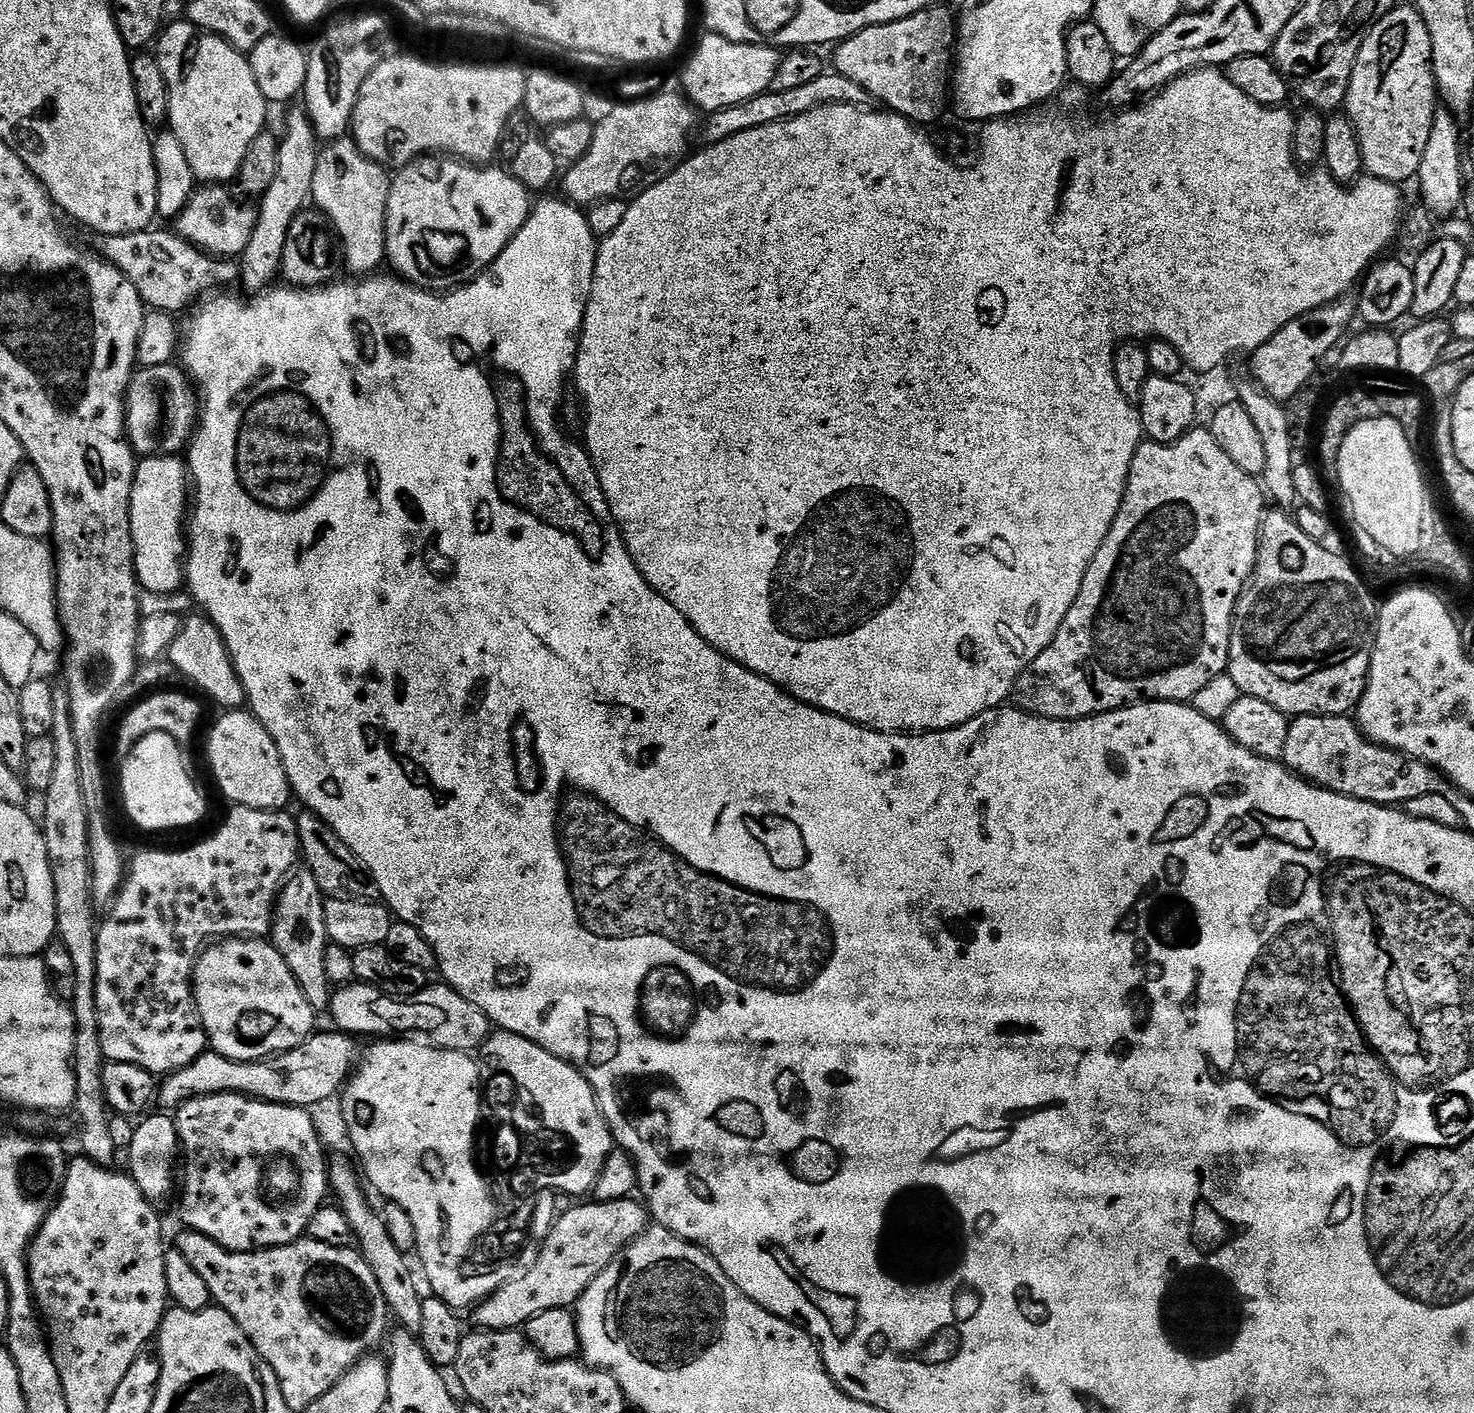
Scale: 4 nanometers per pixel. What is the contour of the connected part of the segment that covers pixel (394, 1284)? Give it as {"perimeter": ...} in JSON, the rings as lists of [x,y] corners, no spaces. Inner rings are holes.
{"perimeter":[[[332,1156],[328,1166],[328,1187],[331,1195],[336,1196],[335,1203],[346,1214],[352,1227],[352,1234],[358,1251],[364,1261],[374,1270],[374,1278],[378,1278],[378,1286],[382,1290],[382,1298],[386,1298],[391,1319],[407,1332],[418,1334],[422,1330],[422,1306],[424,1300],[420,1296],[420,1288],[408,1269],[409,1257],[394,1242],[390,1242],[390,1234],[386,1230],[386,1222],[379,1211],[372,1209],[368,1196],[364,1193],[365,1181],[358,1171],[357,1165],[344,1156]]]}

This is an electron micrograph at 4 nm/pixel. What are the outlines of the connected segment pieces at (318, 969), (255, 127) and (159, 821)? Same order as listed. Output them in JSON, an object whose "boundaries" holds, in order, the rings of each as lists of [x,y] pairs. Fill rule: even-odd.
{"boundaries":[[[[300,866],[293,871],[292,875],[284,881],[280,897],[276,900],[276,911],[272,917],[272,930],[270,933],[271,943],[275,944],[278,954],[290,966],[302,994],[306,994],[306,1002],[317,1014],[324,1014],[329,1011],[332,1002],[334,985],[326,978],[326,950],[329,946],[328,931],[326,930],[326,918],[324,917],[325,893],[320,891],[314,874],[306,866]]],[[[187,19],[170,24],[161,31],[154,48],[170,90],[170,130],[182,142],[197,181],[227,185],[235,181],[250,142],[265,131],[270,111],[268,99],[258,90],[252,61],[245,53],[220,36],[201,32]]],[[[155,732],[154,734],[146,734],[146,738],[142,738],[136,745],[130,750],[128,756],[123,757],[122,763],[124,764],[120,768],[120,796],[124,799],[124,812],[137,824],[140,828],[145,828],[148,832],[168,832],[171,828],[192,828],[204,815],[208,812],[208,800],[204,797],[202,789],[196,785],[196,780],[192,777],[192,772],[188,769],[188,760],[184,757],[185,749],[174,738],[170,738],[170,734],[165,732]]]]}

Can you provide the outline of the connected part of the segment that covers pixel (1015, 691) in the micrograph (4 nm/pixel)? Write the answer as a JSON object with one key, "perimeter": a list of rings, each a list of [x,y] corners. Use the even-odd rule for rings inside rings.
{"perimeter":[[[1201,426],[1193,427],[1191,432],[1187,432],[1185,436],[1178,438],[1173,444],[1141,442],[1138,446],[1138,450],[1130,462],[1130,474],[1128,475],[1126,490],[1124,491],[1124,497],[1120,503],[1118,514],[1114,518],[1114,522],[1110,526],[1110,530],[1106,534],[1102,546],[1098,546],[1098,554],[1094,554],[1094,562],[1090,562],[1090,566],[1086,570],[1086,578],[1082,578],[1082,590],[1078,590],[1078,598],[1074,598],[1074,606],[1070,606],[1070,614],[1066,614],[1066,618],[1062,618],[1062,626],[1058,626],[1058,634],[1054,634],[1050,646],[1046,650],[1042,650],[1042,654],[1038,654],[1038,658],[1034,658],[1034,662],[1030,662],[1030,666],[1026,666],[1026,670],[1016,680],[1016,685],[1012,687],[1011,699],[1014,701],[1015,707],[1021,708],[1023,712],[1028,712],[1032,716],[1041,716],[1042,718],[1050,718],[1051,720],[1081,720],[1087,716],[1095,716],[1098,712],[1113,712],[1119,708],[1126,708],[1129,704],[1138,704],[1150,700],[1192,702],[1195,701],[1198,690],[1203,690],[1209,682],[1214,682],[1214,678],[1218,678],[1227,673],[1232,619],[1234,618],[1234,610],[1236,609],[1238,598],[1242,594],[1242,590],[1248,587],[1248,580],[1252,577],[1252,571],[1256,565],[1258,542],[1260,541],[1260,527],[1264,521],[1264,514],[1266,511],[1266,505],[1264,505],[1266,493],[1262,487],[1261,481],[1255,476],[1251,476],[1242,470],[1238,470],[1238,466],[1234,466],[1234,462],[1226,454],[1226,450],[1222,450],[1222,446],[1218,446],[1218,442],[1212,436],[1211,431],[1209,431],[1207,427],[1200,427]]]}

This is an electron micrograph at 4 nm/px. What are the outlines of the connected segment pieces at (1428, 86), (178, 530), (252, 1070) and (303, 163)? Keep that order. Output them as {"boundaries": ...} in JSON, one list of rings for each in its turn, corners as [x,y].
{"boundaries":[[[[1404,2],[1399,8],[1387,12],[1365,32],[1342,105],[1362,146],[1364,172],[1397,186],[1403,185],[1403,180],[1411,181],[1422,166],[1422,153],[1426,151],[1426,141],[1430,138],[1430,126],[1434,126],[1437,107],[1430,30],[1426,30],[1426,22],[1420,11],[1411,3]]],[[[176,454],[145,456],[136,465],[136,477],[132,483],[130,498],[130,530],[134,542],[136,579],[145,591],[170,593],[181,591],[186,584],[186,530],[182,520],[186,518],[190,502],[190,473],[185,461]]],[[[339,1030],[320,1031],[313,1031],[294,1050],[279,1052],[267,1060],[242,1062],[211,1050],[203,1052],[188,1066],[168,1073],[159,1081],[158,1104],[164,1107],[161,1109],[175,1110],[190,1098],[237,1092],[243,1096],[252,1096],[255,1100],[264,1100],[268,1104],[293,1104],[295,1108],[315,1109],[315,1104],[320,1104],[331,1096],[336,1098],[341,1095],[358,1063],[357,1041],[353,1037]]],[[[296,106],[292,110],[284,120],[284,136],[282,132],[279,137],[278,170],[274,174],[274,182],[270,182],[270,190],[259,197],[254,234],[250,234],[250,246],[246,246],[246,250],[238,257],[238,280],[241,285],[244,283],[243,291],[248,294],[259,294],[277,283],[281,275],[286,234],[290,234],[290,226],[296,221],[296,215],[305,211],[312,199],[314,166],[318,166],[320,157],[318,137],[312,129],[312,120],[303,107]]]]}

